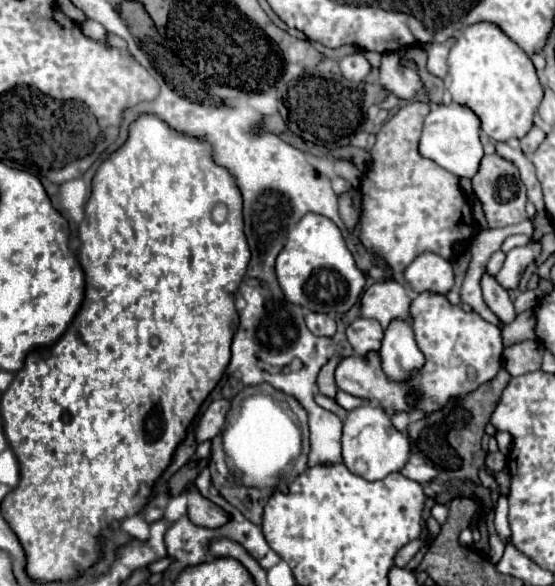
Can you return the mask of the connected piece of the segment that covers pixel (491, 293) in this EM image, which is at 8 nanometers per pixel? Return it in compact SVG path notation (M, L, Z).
M489 274L483 276L483 300L491 308L491 312L501 320L501 324L511 324L515 320L513 302L509 300L507 290L503 290Z

